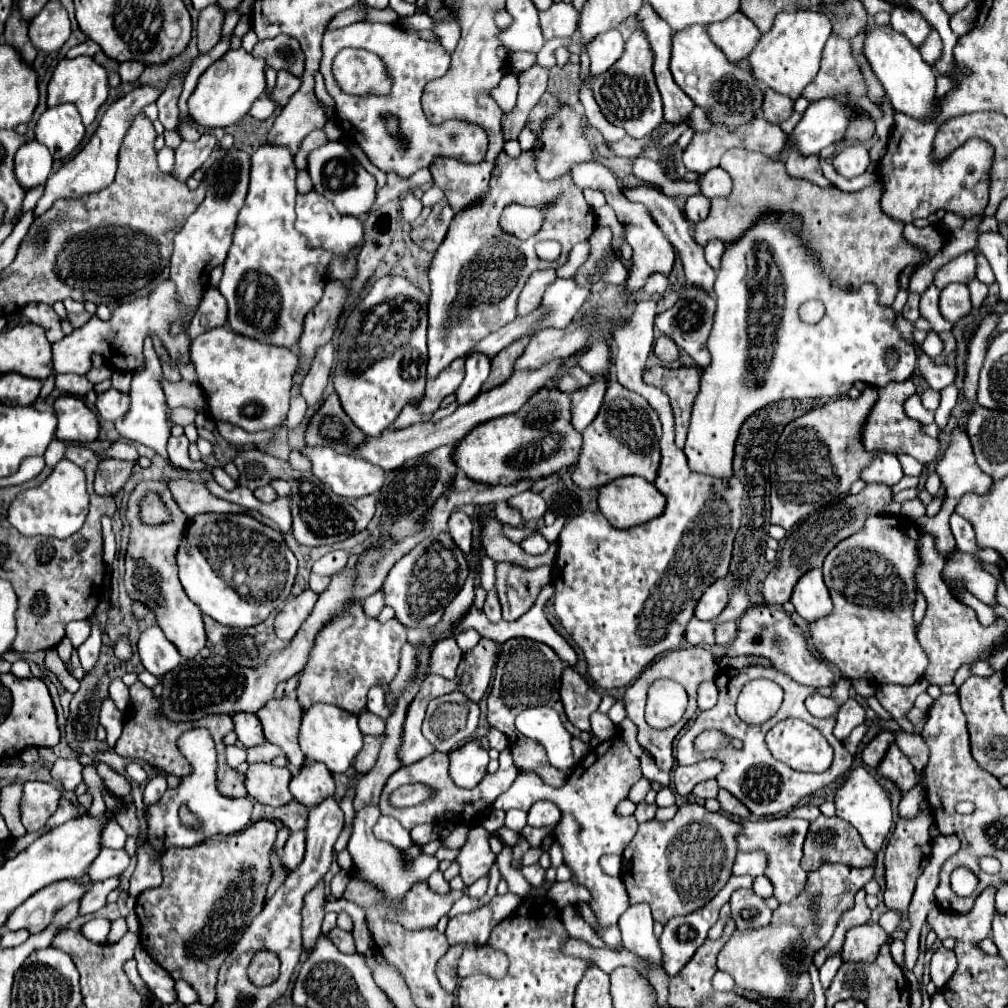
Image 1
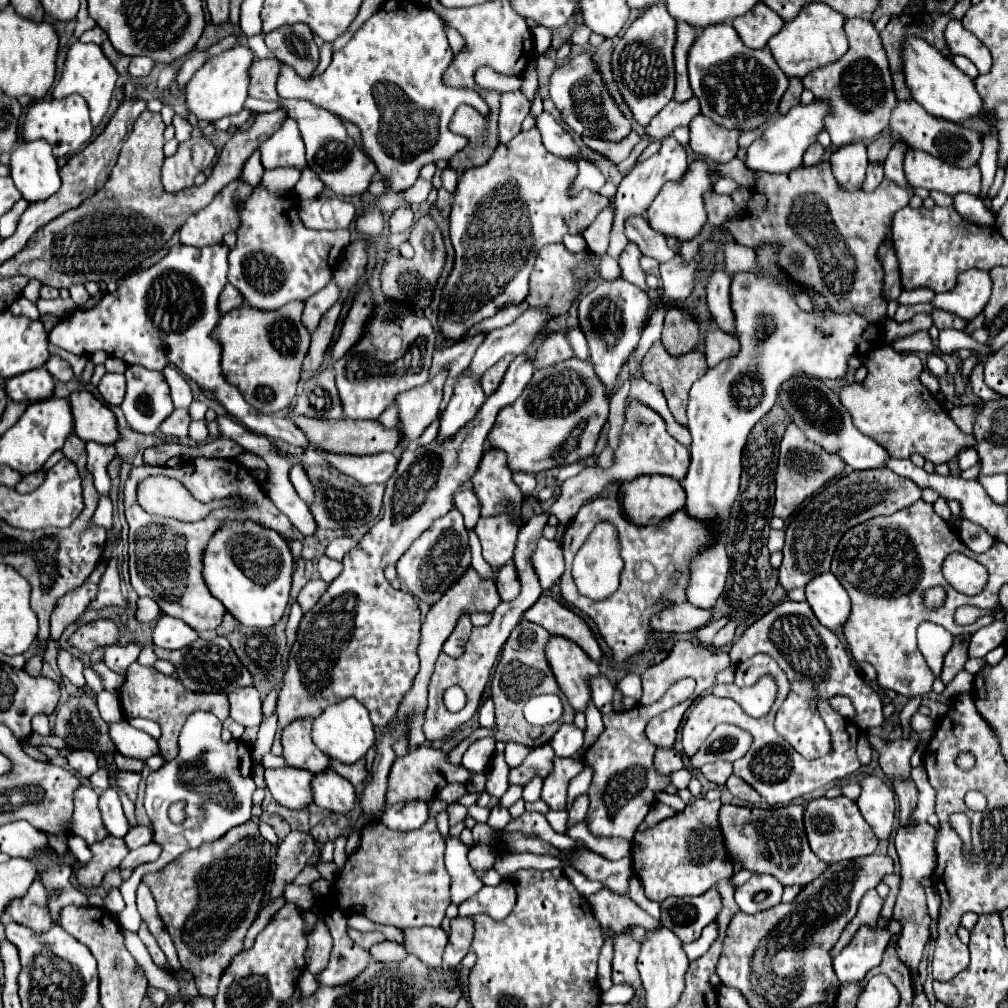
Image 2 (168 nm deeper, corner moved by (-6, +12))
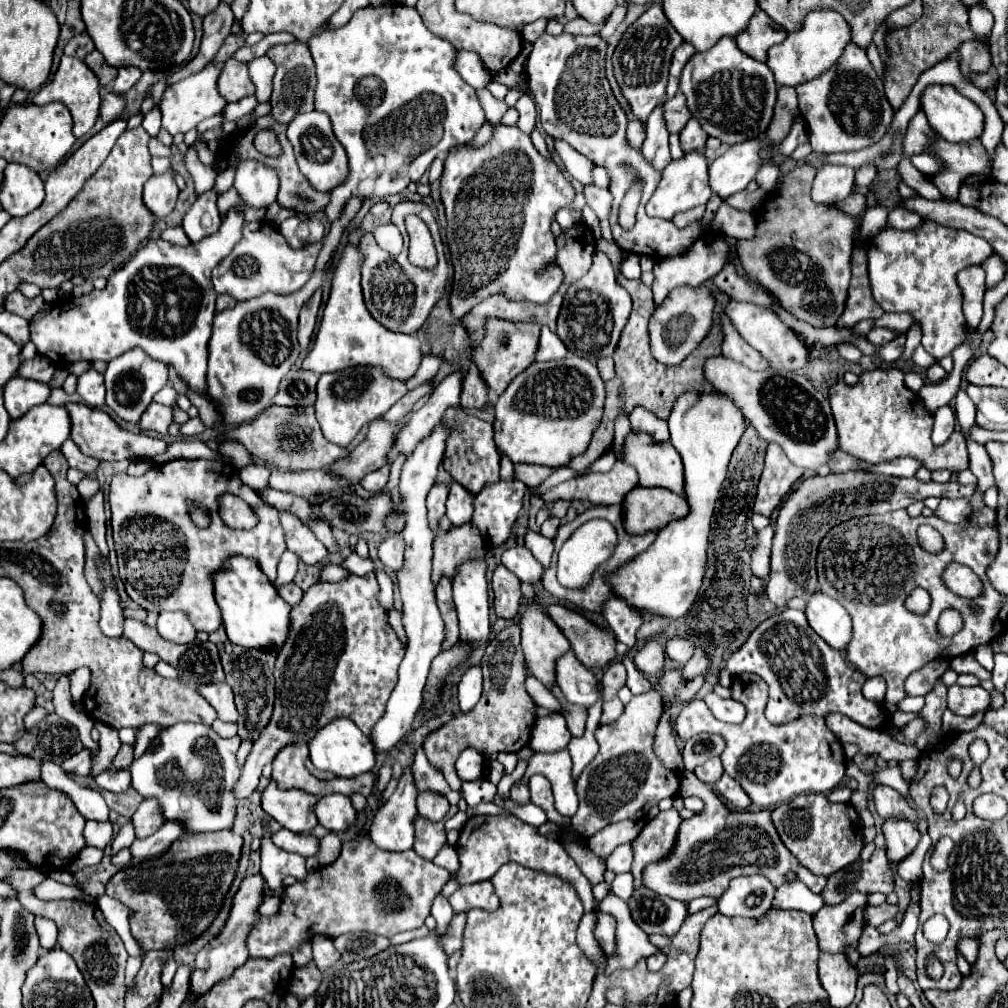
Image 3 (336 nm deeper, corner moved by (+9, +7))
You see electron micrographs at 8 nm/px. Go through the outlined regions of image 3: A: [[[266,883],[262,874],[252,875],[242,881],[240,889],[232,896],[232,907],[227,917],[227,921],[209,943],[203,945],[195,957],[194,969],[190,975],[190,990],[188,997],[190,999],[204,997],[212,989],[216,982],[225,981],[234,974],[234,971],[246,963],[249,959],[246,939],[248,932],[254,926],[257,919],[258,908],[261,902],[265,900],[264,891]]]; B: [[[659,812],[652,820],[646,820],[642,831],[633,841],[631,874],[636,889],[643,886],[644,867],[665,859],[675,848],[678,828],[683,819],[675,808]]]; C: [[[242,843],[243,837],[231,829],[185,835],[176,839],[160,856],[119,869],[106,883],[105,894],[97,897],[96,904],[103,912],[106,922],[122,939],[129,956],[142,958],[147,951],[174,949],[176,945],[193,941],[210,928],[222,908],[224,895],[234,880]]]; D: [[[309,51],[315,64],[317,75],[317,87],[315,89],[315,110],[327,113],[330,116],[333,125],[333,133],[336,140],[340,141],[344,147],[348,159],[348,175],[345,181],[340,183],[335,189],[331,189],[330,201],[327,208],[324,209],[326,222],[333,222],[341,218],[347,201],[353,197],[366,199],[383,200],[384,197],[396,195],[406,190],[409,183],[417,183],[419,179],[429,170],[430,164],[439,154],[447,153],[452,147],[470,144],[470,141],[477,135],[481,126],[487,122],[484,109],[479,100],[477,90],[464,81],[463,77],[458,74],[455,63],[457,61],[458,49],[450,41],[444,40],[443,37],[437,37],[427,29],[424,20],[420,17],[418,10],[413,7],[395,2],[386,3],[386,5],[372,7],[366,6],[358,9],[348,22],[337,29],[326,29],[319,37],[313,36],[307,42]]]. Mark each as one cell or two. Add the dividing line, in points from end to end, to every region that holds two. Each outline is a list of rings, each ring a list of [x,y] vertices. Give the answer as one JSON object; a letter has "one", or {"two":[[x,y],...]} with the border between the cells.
{"A":"one","B":"one","C":{"two":[[105,893],[119,900],[128,909],[129,932],[144,952]]},"D":"one"}

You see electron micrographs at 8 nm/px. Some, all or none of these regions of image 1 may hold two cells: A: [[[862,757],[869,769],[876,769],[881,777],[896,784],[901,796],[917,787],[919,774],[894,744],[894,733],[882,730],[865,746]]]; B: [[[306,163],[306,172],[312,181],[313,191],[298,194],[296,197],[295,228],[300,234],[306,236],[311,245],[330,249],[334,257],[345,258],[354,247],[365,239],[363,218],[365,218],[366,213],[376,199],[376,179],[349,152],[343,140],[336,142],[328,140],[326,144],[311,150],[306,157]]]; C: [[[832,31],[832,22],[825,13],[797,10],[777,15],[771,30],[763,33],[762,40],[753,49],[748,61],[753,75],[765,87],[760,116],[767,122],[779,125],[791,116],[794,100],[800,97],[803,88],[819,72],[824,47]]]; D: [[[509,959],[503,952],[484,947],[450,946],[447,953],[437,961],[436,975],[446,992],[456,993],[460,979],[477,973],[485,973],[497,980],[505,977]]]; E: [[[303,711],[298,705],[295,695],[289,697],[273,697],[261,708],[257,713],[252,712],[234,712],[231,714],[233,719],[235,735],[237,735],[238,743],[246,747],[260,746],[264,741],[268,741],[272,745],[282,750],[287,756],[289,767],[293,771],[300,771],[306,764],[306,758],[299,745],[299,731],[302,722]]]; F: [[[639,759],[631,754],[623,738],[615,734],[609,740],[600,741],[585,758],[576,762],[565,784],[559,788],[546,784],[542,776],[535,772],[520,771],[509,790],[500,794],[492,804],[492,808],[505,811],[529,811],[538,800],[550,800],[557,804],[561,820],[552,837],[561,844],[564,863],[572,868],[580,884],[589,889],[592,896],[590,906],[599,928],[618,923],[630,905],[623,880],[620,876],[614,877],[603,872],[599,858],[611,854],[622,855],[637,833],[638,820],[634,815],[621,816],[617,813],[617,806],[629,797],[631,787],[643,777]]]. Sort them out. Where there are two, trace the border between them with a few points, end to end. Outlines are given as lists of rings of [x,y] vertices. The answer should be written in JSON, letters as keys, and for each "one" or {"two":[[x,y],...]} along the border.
{"A":{"two":[[893,743],[888,747],[877,768]]},"B":{"two":[[313,190],[327,199],[341,213],[362,218]]},"C":{"two":[[765,87],[767,86],[775,91],[784,93],[793,101]]},"D":{"two":[[464,947],[457,962],[459,979]]},"E":{"two":[[256,713],[261,727],[266,740]]},"F":"one"}

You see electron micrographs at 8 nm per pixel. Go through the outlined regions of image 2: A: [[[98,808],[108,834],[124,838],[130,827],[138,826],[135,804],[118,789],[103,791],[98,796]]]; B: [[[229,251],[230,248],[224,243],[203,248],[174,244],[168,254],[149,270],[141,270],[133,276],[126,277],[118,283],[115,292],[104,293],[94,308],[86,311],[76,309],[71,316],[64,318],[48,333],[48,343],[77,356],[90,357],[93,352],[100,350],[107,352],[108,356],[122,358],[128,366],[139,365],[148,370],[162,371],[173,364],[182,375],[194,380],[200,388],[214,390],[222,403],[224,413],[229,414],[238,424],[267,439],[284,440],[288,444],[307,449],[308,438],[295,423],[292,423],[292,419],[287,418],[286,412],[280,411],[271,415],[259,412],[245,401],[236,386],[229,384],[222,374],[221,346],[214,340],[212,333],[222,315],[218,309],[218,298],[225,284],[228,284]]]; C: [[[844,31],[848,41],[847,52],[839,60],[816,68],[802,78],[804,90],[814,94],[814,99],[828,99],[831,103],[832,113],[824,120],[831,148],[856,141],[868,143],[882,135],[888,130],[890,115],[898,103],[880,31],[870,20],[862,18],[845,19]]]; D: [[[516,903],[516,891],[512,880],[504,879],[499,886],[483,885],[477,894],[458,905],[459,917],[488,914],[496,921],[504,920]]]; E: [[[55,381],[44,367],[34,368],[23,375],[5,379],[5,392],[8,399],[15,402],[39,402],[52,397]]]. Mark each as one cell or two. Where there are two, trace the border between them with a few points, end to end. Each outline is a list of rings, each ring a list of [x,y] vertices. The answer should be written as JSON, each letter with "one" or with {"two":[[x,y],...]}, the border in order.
{"A":{"two":[[119,790],[117,793],[121,807],[130,826]]},"B":"one","C":"one","D":"one","E":"one"}

